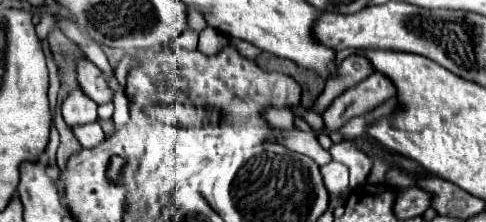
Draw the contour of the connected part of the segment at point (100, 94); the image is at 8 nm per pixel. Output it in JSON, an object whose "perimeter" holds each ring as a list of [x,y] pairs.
{"perimeter":[[[86,57],[76,61],[76,79],[78,79],[80,89],[88,97],[92,97],[98,105],[112,99],[112,91],[104,79],[104,73],[94,63],[90,63]]]}

